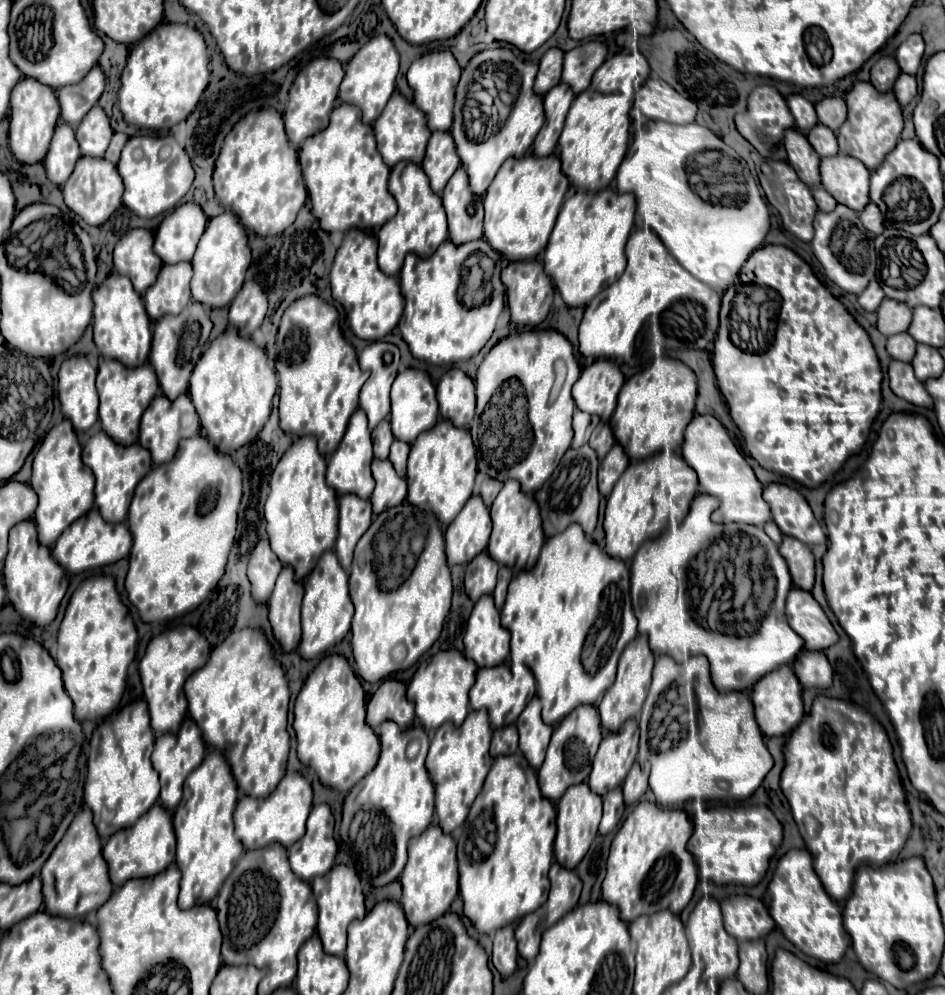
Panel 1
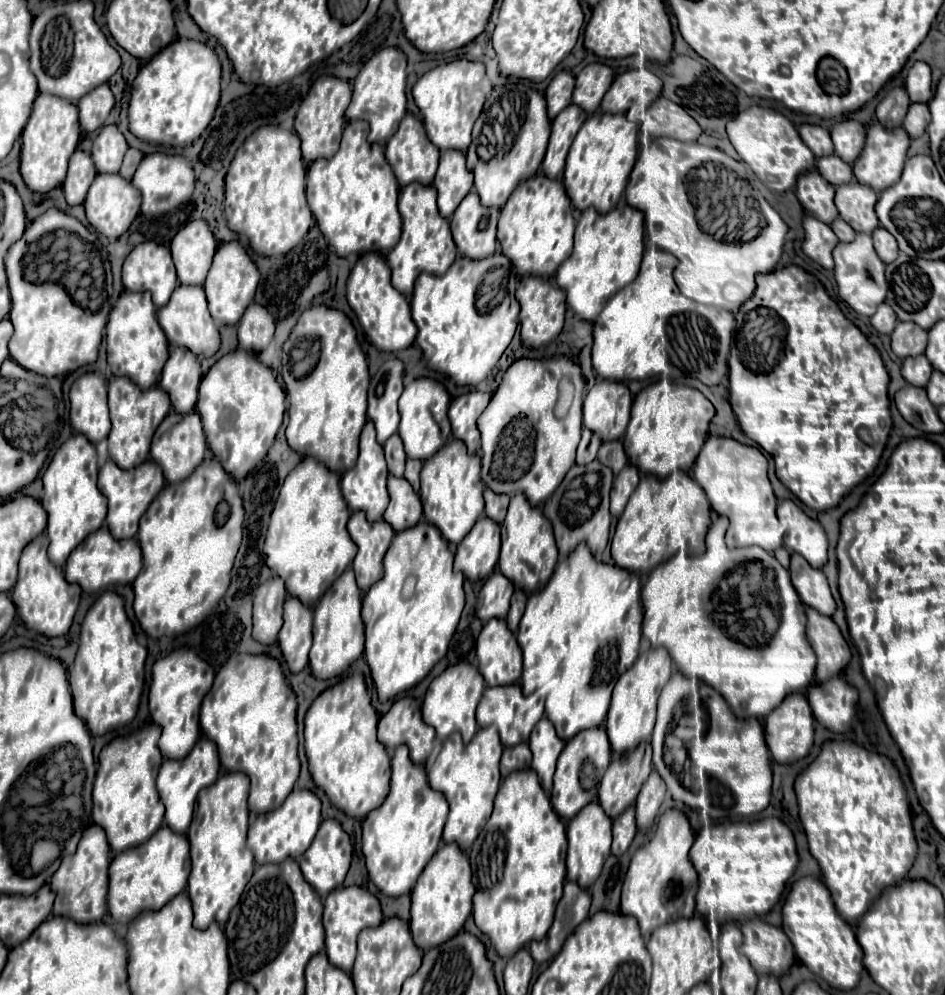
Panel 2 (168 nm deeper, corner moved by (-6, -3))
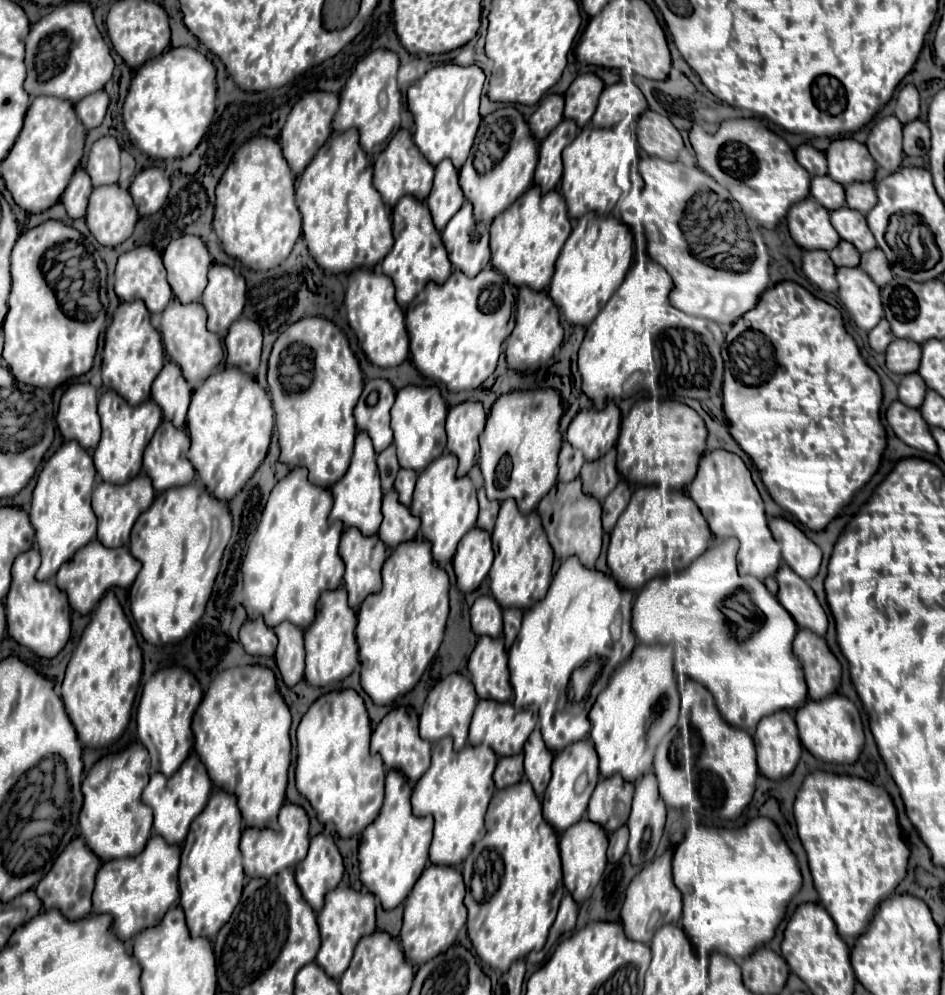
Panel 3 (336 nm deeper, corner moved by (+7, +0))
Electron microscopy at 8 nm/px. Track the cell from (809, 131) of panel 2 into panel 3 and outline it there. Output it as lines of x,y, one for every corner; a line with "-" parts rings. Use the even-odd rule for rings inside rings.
801,144
801,146
797,146
795,156
797,156
797,162
799,162
811,176
827,174
825,154
823,154
821,150
817,150
815,146
811,146
811,144

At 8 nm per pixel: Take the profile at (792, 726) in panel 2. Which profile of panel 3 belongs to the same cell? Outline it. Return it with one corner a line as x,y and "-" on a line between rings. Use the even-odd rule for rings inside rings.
781,710
765,716
753,734
759,772
771,780
789,776
801,756
801,740
793,714

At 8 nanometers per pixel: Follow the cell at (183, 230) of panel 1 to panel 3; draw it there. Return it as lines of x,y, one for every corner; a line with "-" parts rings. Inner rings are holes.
185,234
173,240
163,252
163,264
175,298
181,302
199,302
211,262
199,236

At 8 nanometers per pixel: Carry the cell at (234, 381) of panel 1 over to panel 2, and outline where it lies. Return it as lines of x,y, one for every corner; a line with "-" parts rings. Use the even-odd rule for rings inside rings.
236,349
224,355
202,379
196,411
202,417
208,447
234,481
254,471
272,447
284,421
286,395
272,371
256,355

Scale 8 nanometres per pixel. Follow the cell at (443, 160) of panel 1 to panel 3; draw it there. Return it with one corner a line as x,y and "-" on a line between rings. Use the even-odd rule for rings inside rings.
449,158
441,160
435,166
433,188
425,202
431,210
433,224
437,230
445,228
445,224
451,220
453,212
457,212
457,208
461,208
461,204
465,202
465,196
457,182
457,168
451,164

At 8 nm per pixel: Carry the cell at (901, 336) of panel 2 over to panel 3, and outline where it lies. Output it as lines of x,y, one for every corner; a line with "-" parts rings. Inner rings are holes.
895,338
885,352
887,368
897,374
915,372
919,368
919,360
921,360
921,346
905,338

